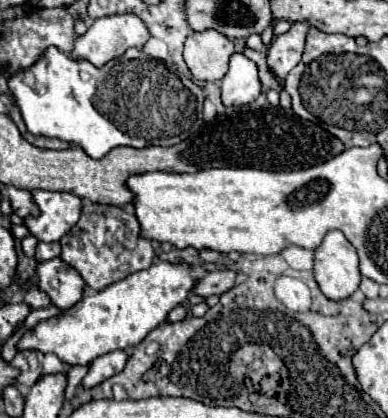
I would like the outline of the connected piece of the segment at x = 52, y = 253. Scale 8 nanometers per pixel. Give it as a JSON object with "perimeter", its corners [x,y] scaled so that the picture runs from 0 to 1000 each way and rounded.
{"perimeter":[[[101,579],[90,617],[106,627],[106,622],[147,617],[152,608],[157,608],[157,589],[152,589],[152,579]]]}

